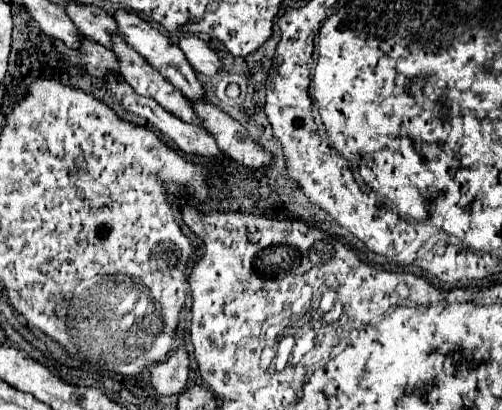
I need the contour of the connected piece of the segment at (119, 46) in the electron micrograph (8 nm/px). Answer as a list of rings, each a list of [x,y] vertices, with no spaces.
[[[112,35],[110,49],[116,55],[116,61],[120,63],[120,73],[138,95],[150,97],[176,117],[200,125],[190,101],[180,91],[176,91],[176,87],[170,81],[166,81],[158,71],[154,71],[134,49],[130,49],[124,43],[124,39],[120,39],[120,35]]]

